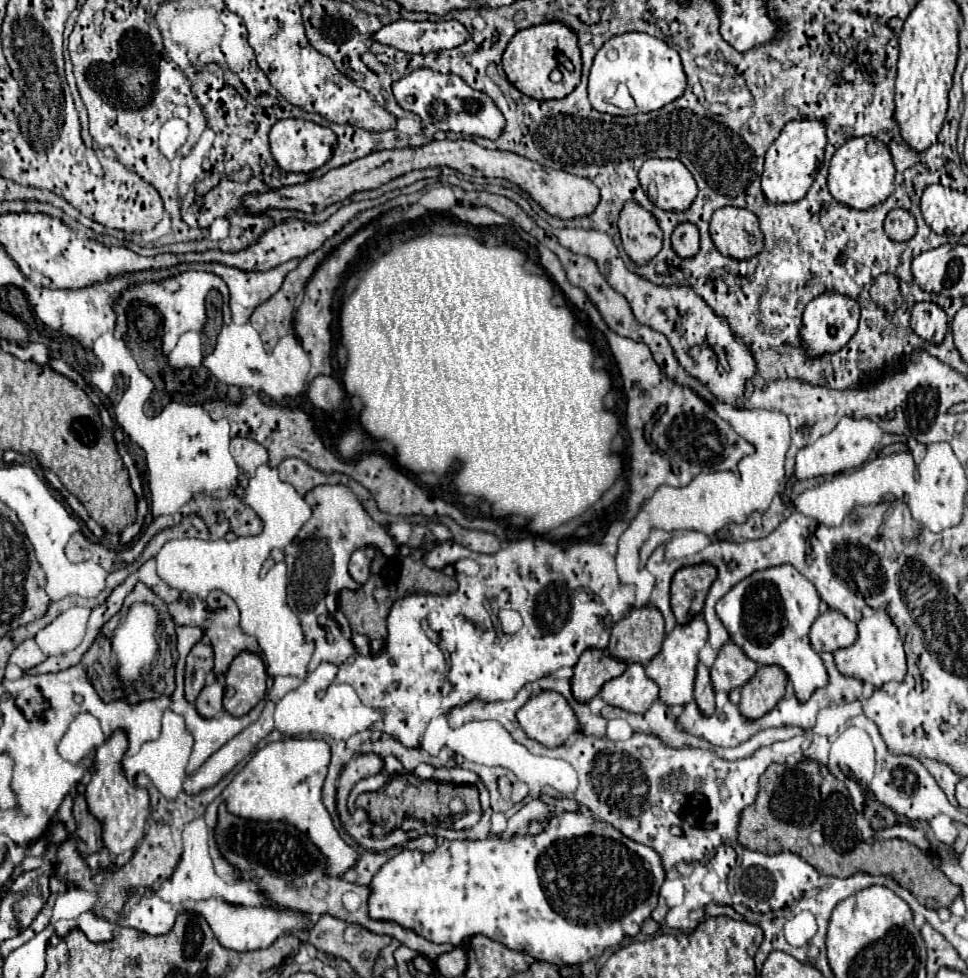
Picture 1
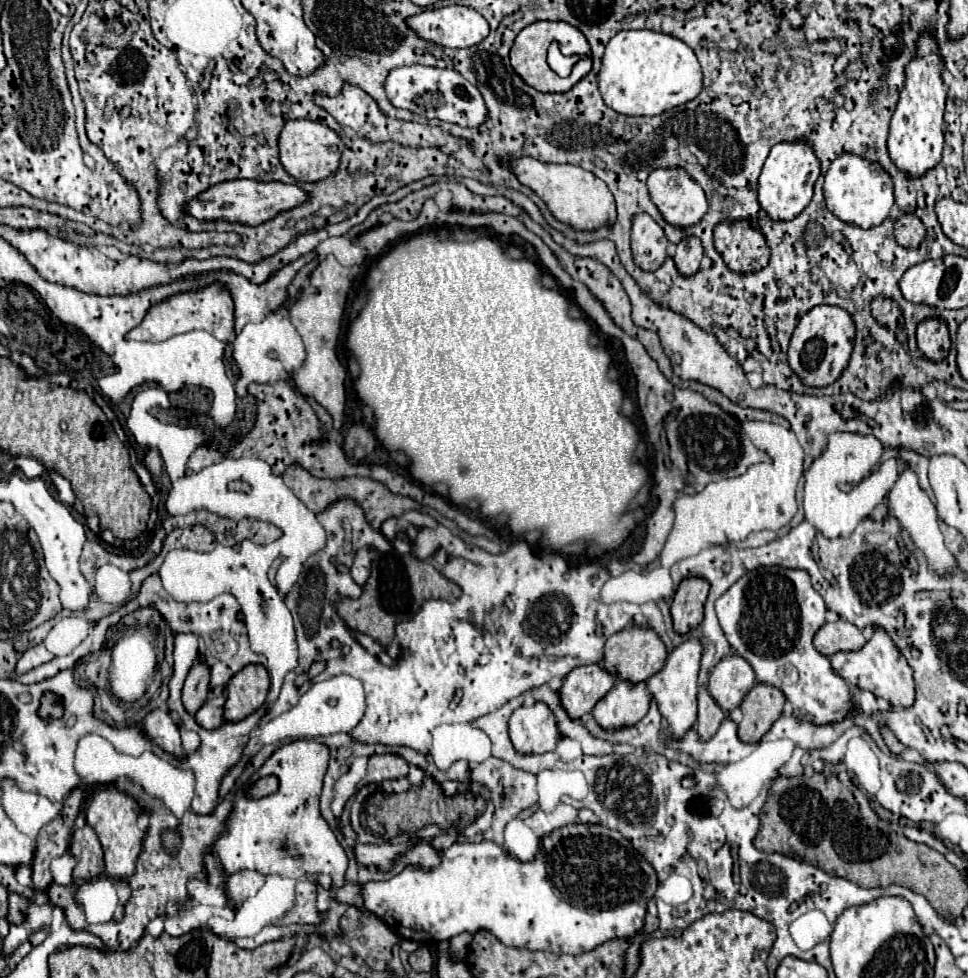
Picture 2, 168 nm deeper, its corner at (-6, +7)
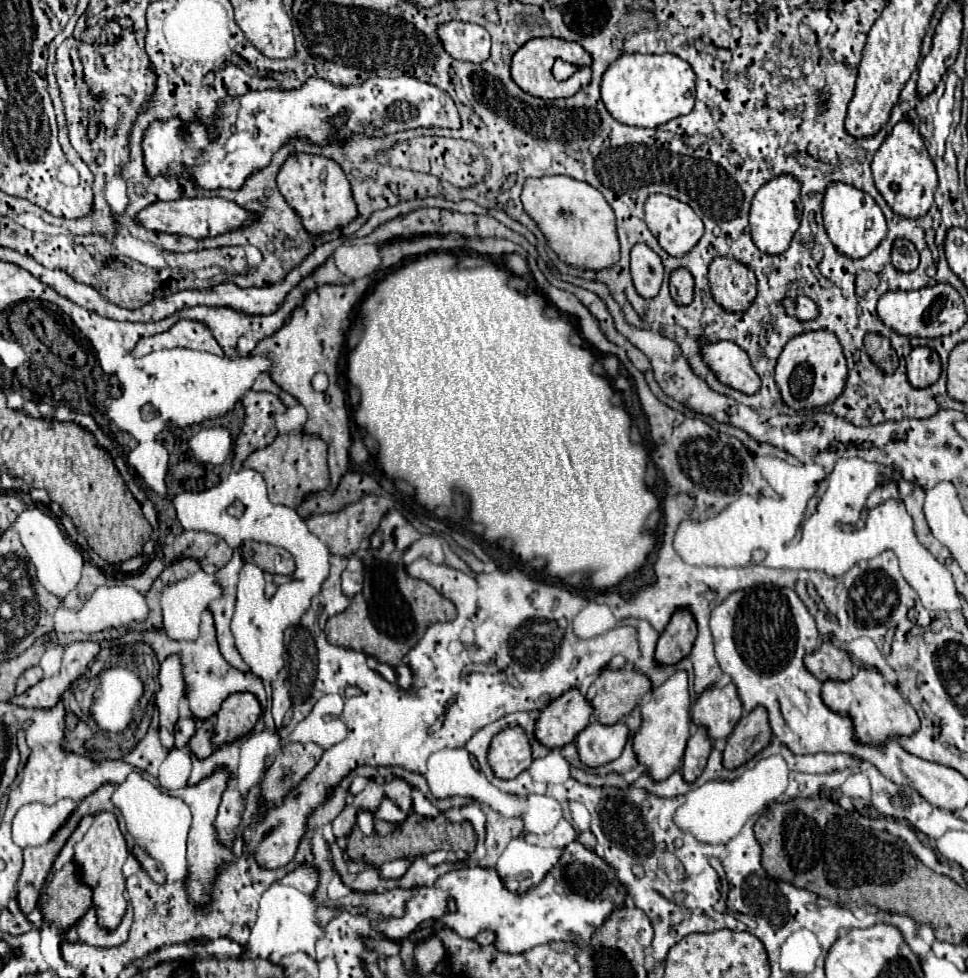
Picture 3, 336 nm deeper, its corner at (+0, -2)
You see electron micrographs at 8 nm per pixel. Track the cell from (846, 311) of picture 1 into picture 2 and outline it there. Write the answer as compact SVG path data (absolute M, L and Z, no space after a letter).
M817 306L799 320L789 342L787 362L805 386L825 388L835 380L839 380L839 376L847 368L853 350L853 338L855 338L855 324L849 312L833 306Z

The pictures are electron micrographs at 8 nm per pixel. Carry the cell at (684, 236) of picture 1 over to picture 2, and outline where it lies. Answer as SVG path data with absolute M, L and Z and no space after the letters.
M693 236L683 238L677 244L677 252L673 256L675 266L677 266L677 270L679 270L681 276L693 276L693 274L697 274L701 258L703 258L701 242L697 238L693 238Z

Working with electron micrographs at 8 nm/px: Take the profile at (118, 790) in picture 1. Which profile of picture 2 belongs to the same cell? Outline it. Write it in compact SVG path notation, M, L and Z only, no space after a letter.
M117 788L99 790L89 808L87 808L87 824L99 836L99 842L105 852L105 870L115 880L127 880L135 874L135 860L141 852L141 830L137 828L137 810L135 800Z

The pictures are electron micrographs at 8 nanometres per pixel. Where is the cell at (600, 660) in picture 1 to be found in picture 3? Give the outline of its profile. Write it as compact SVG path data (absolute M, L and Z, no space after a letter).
M577 687L569 689L541 711L535 725L535 737L545 747L563 747L589 725L593 711L593 705Z

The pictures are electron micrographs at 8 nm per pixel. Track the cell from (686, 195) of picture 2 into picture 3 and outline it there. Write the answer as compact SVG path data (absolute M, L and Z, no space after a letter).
M663 193L647 197L645 221L659 245L675 257L691 251L703 235L701 217L687 203Z

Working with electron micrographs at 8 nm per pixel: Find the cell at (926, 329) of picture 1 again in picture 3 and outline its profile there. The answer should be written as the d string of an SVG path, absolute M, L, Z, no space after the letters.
M925 345L913 347L913 351L907 357L907 375L911 385L927 387L939 379L939 373L941 373L939 353L935 353Z

